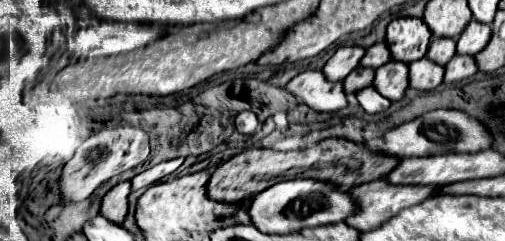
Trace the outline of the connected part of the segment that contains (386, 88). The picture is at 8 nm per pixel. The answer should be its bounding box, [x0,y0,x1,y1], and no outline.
[372,62,408,100]

